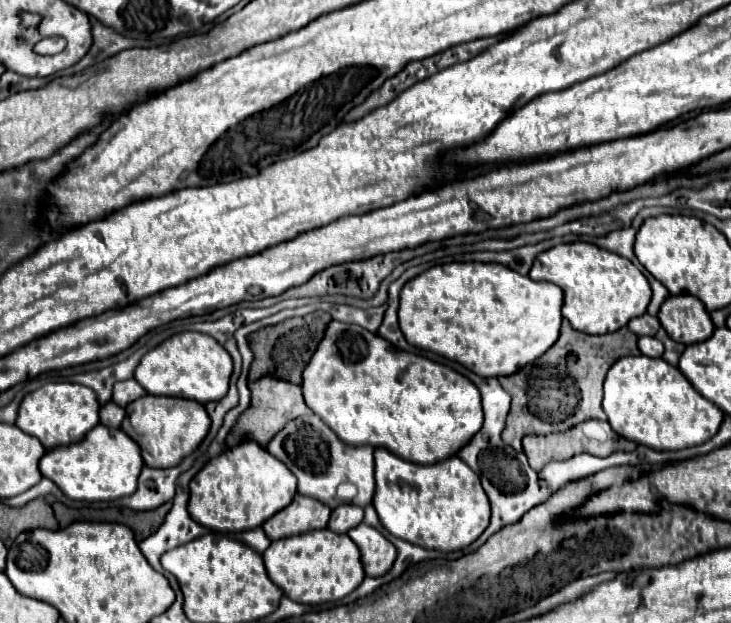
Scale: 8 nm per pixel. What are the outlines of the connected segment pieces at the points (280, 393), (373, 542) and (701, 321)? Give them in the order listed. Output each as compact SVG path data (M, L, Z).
M261 377L259 381L249 383L251 389L251 407L239 417L235 429L233 429L233 439L241 441L243 439L253 439L257 443L261 443L261 447L267 447L267 443L293 419L301 417L301 415L311 415L313 411L305 405L303 395L301 395L301 387L293 385L289 381L281 381L277 377Z
M361 523L353 531L349 531L347 535L357 543L359 551L361 551L363 569L369 577L385 575L391 569L391 565L397 557L397 549L379 531Z
M669 295L661 305L659 321L667 335L683 345L705 341L715 331L703 303L689 295Z

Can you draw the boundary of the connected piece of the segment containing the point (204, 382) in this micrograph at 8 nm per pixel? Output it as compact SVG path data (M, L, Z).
M185 331L165 339L155 349L147 351L141 363L137 365L135 379L151 395L175 395L175 397L189 397L199 403L209 403L213 399L225 397L231 373L233 373L233 359L221 343L217 343L211 335Z

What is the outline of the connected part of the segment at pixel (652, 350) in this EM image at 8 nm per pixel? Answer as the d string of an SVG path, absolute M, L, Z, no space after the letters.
M639 337L639 349L647 357L661 357L663 355L663 345L655 337Z

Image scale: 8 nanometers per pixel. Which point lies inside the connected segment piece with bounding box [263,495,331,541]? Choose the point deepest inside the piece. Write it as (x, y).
(304, 514)

